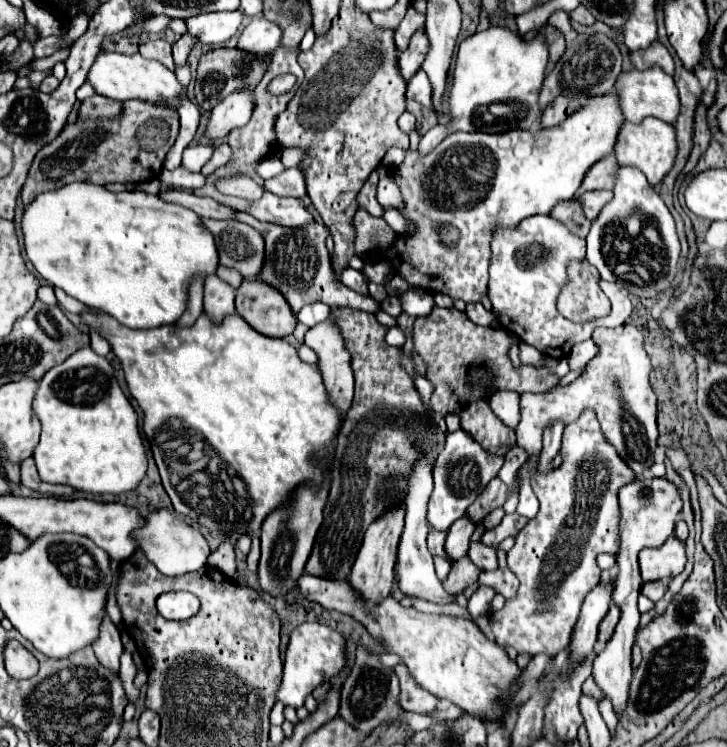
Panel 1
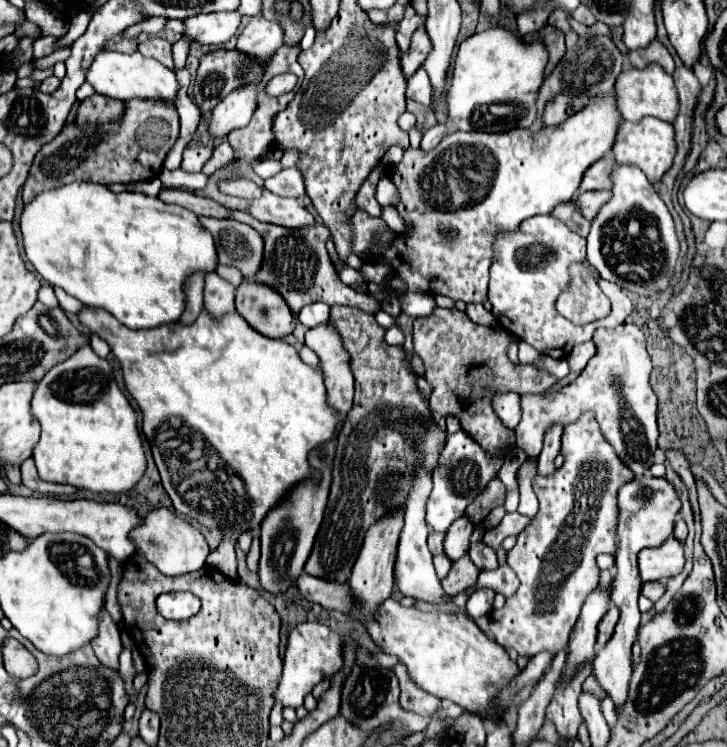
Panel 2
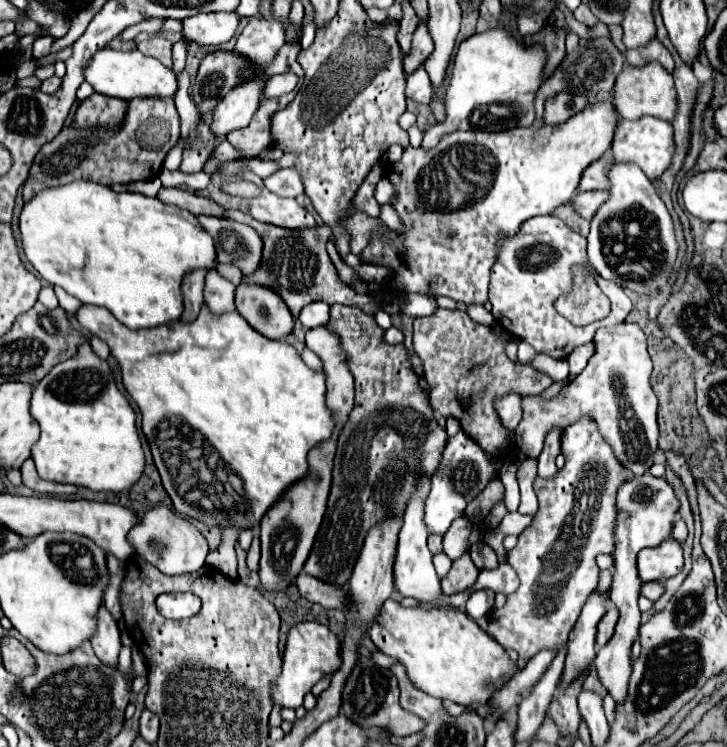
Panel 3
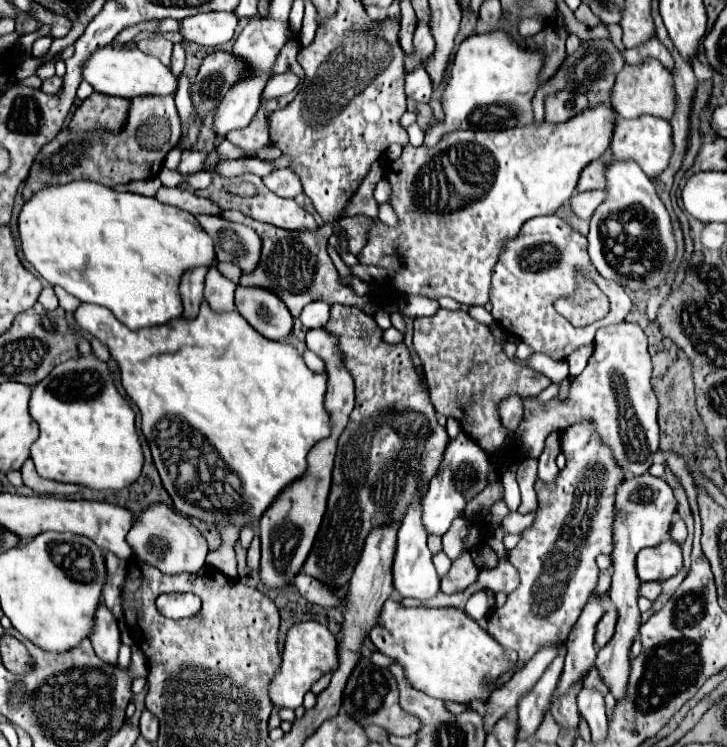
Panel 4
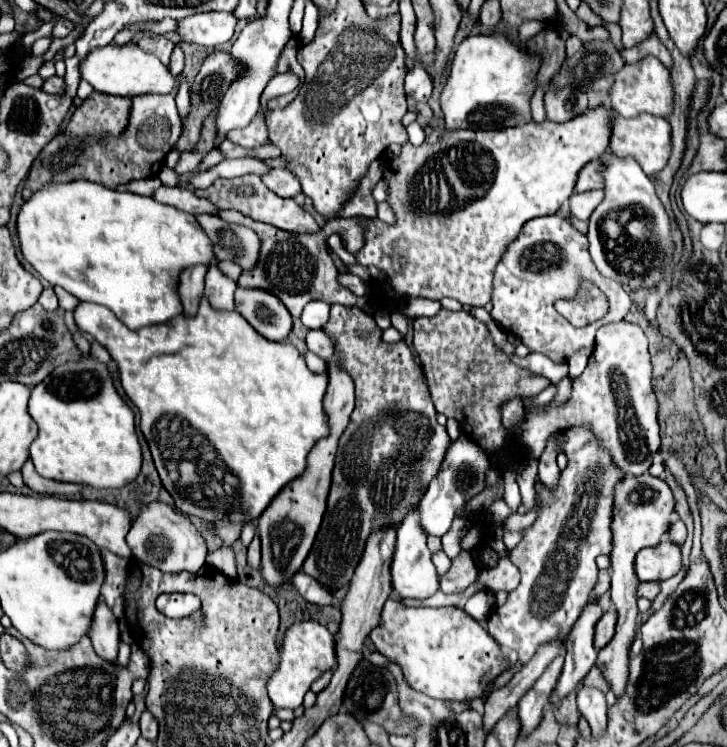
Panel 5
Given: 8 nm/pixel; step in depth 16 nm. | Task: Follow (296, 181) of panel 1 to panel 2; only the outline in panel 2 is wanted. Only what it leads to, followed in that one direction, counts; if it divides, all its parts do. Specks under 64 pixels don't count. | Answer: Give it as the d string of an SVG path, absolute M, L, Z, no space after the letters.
M286 168L280 174L264 180L264 188L268 188L270 192L278 194L278 196L304 196L304 180L298 168Z

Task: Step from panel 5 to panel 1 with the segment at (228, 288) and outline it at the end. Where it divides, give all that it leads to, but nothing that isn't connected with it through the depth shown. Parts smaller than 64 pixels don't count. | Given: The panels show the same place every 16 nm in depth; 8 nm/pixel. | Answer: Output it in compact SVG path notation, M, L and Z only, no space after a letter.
M208 276L204 284L204 312L214 324L234 314L234 290L218 276Z

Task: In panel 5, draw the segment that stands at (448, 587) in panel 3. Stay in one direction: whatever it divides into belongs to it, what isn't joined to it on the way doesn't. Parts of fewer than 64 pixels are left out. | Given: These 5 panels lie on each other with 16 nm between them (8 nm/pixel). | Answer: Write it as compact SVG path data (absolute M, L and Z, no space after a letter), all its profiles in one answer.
M462 552L458 558L452 560L450 570L439 578L439 590L444 594L459 594L464 592L470 584L478 578L478 568L470 556L470 552Z

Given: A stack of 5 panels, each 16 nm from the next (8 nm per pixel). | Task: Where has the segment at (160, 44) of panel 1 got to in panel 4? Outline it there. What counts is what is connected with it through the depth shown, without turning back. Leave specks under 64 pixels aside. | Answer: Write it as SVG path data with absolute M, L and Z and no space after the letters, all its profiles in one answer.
M154 36L154 40L140 40L138 48L144 50L150 56L156 56L162 64L170 66L170 56L172 56L172 42L166 40L164 36Z

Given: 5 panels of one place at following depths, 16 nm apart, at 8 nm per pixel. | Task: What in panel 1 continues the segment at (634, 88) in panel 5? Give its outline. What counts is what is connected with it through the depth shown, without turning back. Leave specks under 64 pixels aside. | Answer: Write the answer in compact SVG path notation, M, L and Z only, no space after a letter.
M658 66L644 70L644 72L642 70L622 72L622 80L620 80L616 92L620 96L620 108L628 122L640 124L644 118L654 116L668 124L674 124L676 116L680 114L680 98L678 98L678 88L674 84L674 78L668 76L666 72L662 72Z

